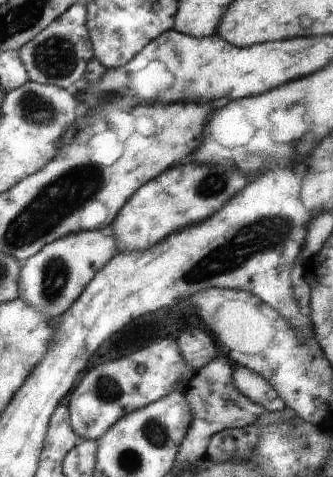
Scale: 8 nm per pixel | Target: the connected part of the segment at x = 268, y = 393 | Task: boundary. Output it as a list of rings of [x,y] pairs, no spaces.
[[[246,367],[234,368],[233,381],[238,390],[251,401],[262,405],[266,412],[283,411],[286,406],[280,395],[261,374]]]

